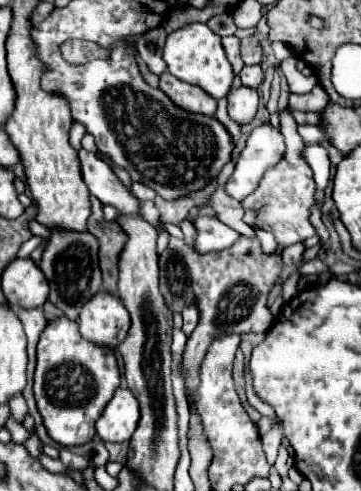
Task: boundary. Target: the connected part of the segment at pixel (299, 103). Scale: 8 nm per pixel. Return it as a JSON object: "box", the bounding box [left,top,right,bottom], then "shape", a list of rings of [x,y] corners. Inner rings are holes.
{"box":[288,84,329,111],"shape":[[[320,84],[306,94],[290,93],[288,98],[288,106],[301,111],[320,111],[328,102],[329,96]]]}

